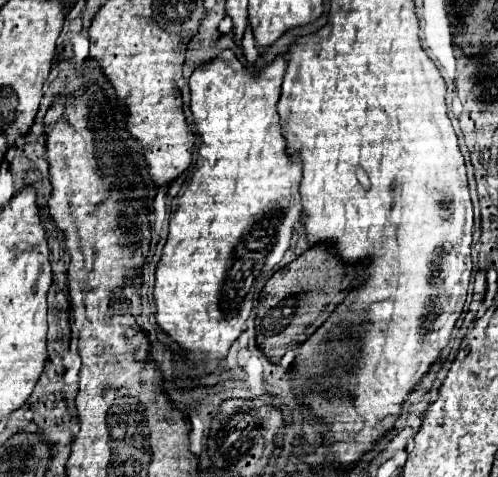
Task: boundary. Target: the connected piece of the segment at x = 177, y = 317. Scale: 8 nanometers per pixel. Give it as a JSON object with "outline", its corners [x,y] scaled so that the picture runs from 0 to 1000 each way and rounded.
{"outline":[[[452,105],[444,122],[396,143],[380,168],[384,235],[408,302],[400,306],[392,361],[376,394],[347,415],[339,495],[315,553],[307,625],[315,683],[359,721],[376,742],[376,759],[408,759],[420,784],[444,767],[464,721],[492,692],[508,633],[548,574],[544,566],[580,524],[588,470],[608,457],[600,415],[604,348],[576,327],[556,239],[564,138],[572,134],[560,117],[544,138],[500,155],[472,113]]]}

